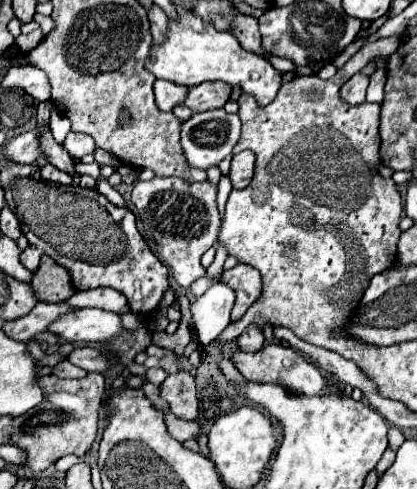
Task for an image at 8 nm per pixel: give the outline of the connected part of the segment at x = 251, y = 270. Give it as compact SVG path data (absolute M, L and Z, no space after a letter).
M239 263L237 267L223 271L221 283L227 283L237 295L231 311L231 321L241 319L241 315L259 299L259 293L263 287L259 271L255 267L247 267L245 263Z

